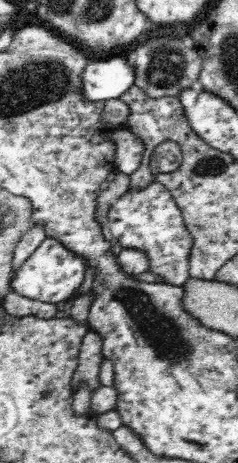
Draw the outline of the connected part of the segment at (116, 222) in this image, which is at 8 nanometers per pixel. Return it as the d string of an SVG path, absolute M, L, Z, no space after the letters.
M159 181L143 188L129 188L110 206L105 230L116 245L147 254L148 271L160 276L161 282L183 287L191 278L190 252L194 240L174 196Z

